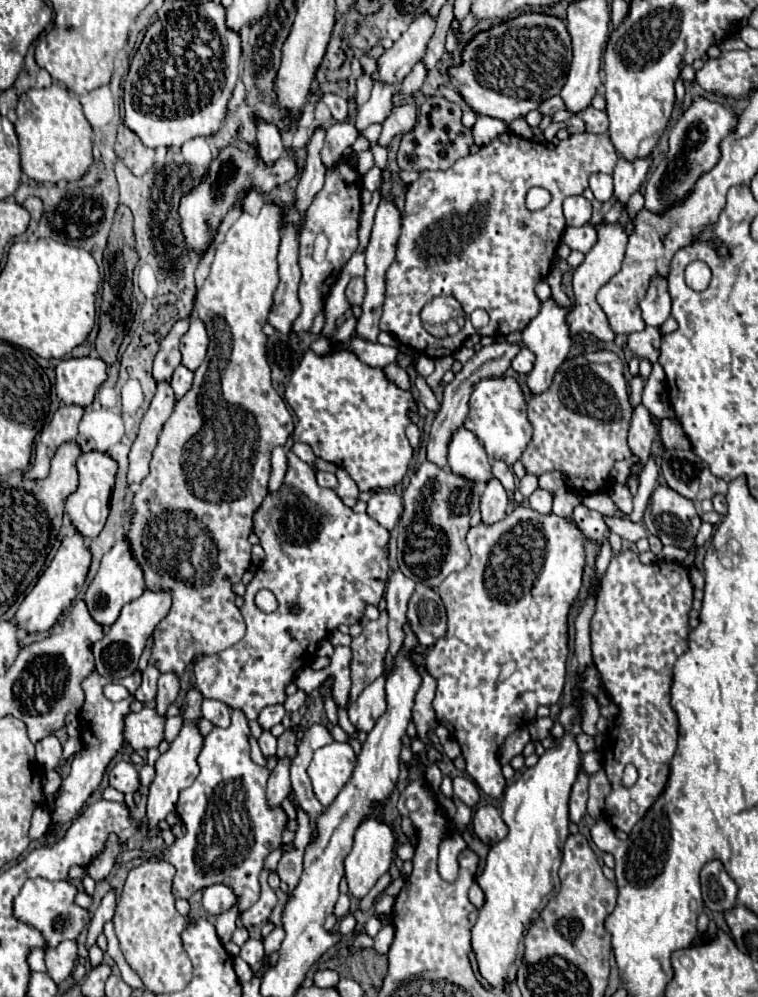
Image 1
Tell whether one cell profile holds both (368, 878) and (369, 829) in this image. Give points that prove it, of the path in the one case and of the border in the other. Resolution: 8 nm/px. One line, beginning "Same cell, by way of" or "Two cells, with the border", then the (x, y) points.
Same cell, by way of (366, 854)

